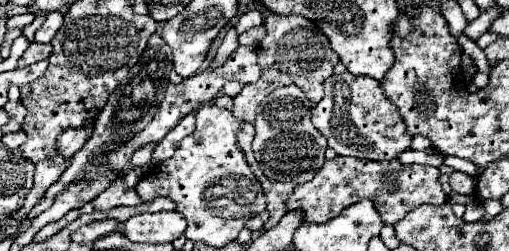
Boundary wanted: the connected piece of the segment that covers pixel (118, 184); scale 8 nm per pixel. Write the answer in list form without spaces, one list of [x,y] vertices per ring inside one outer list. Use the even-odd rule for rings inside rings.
[[[119,177],[115,183],[111,183],[111,187],[107,187],[107,191],[103,191],[103,195],[97,195],[93,199],[93,207],[95,211],[107,211],[119,205],[139,205],[139,195],[135,193],[135,189],[125,191],[123,185],[123,177]]]

